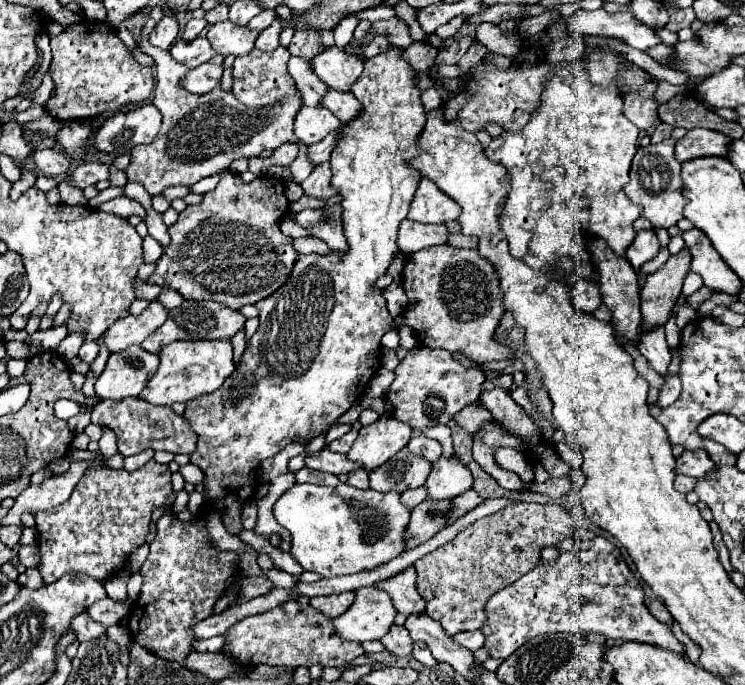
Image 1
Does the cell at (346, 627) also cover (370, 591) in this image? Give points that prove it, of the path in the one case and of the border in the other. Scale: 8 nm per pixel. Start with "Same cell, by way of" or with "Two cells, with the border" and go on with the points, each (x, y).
Same cell, by way of (359, 612)

